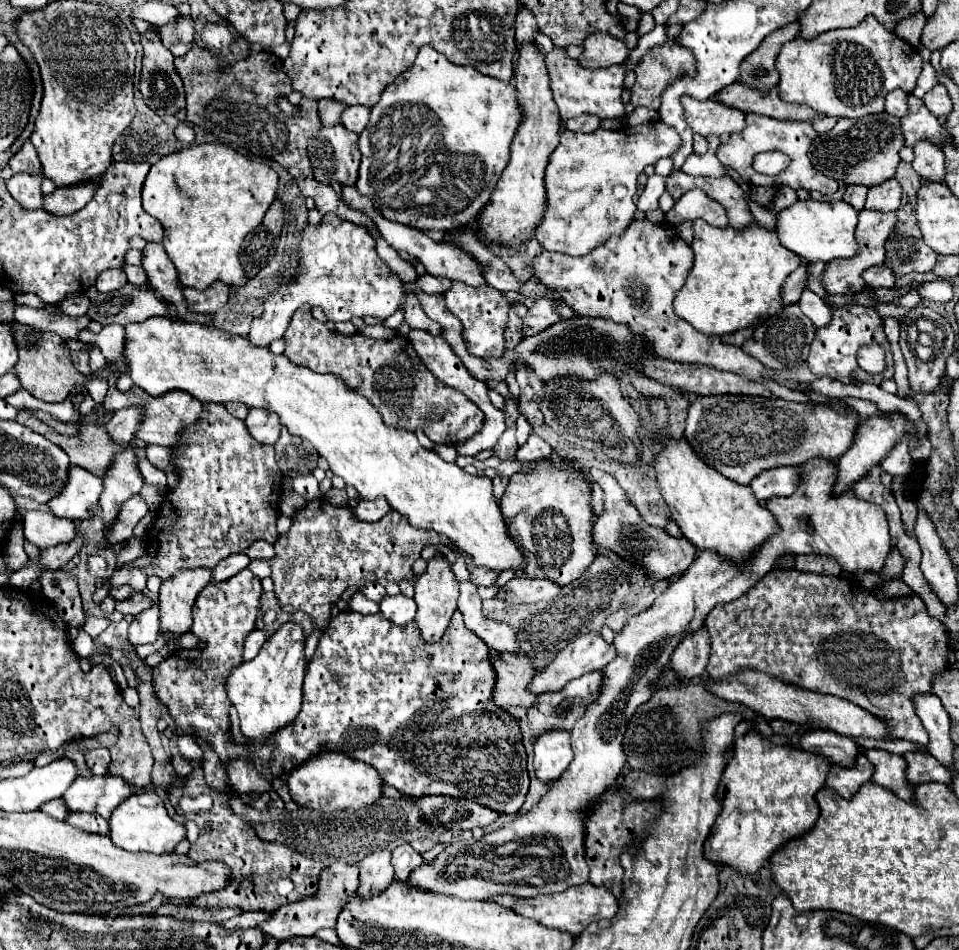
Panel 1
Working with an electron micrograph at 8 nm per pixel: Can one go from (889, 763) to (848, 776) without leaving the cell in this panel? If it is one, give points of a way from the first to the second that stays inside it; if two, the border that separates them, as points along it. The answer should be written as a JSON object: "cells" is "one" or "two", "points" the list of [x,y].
{"cells":"two","points":[[862,752],[863,754],[866,754],[866,757],[868,757],[868,759],[874,764],[875,767],[875,771],[871,782]]}

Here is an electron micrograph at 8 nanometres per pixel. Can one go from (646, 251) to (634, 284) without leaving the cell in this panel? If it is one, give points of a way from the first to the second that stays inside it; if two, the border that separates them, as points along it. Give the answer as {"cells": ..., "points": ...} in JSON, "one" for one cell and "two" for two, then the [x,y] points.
{"cells":"one","points":[[645,268]]}

